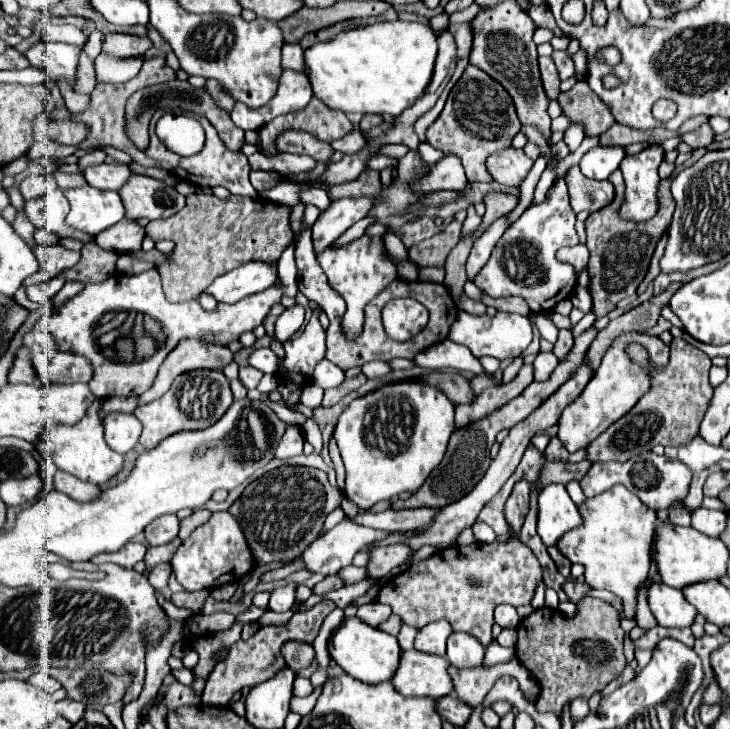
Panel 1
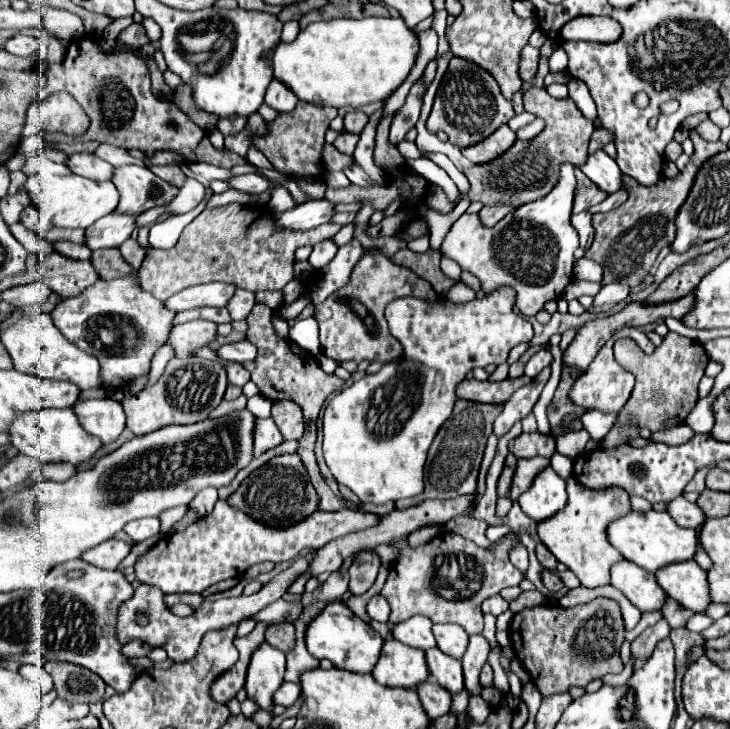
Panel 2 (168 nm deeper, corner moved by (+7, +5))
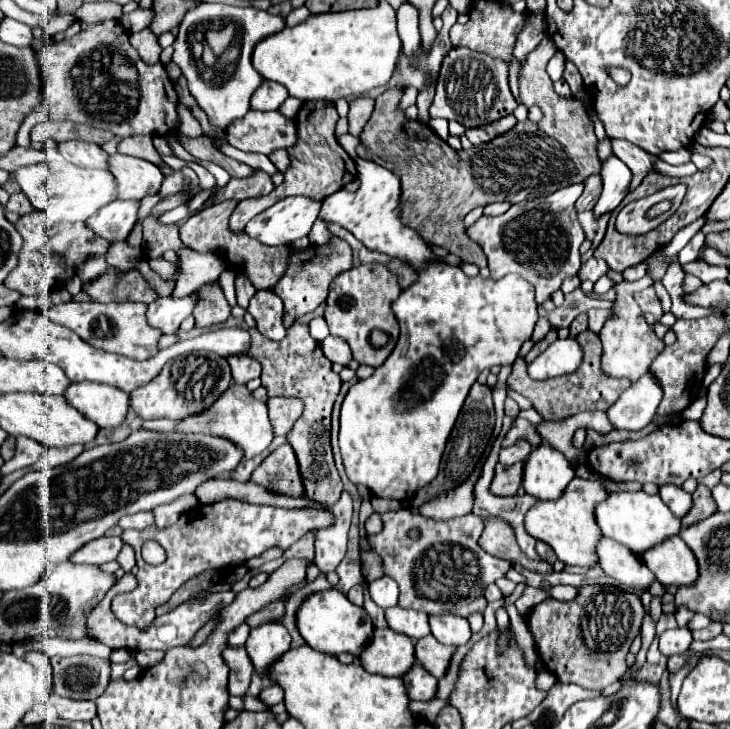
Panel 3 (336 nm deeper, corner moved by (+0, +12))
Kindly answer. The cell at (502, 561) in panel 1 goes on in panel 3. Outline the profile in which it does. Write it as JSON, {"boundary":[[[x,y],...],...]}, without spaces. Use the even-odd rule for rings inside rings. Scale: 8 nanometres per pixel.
{"boundary":[[[407,508],[383,514],[383,532],[369,536],[369,544],[383,558],[385,574],[399,584],[399,606],[413,608],[427,614],[455,614],[471,616],[483,612],[487,600],[483,590],[503,578],[511,560],[493,558],[478,544],[483,521],[475,514],[453,518],[447,522],[433,522],[421,514],[411,514]],[[419,528],[419,540],[409,540],[407,532]]]}

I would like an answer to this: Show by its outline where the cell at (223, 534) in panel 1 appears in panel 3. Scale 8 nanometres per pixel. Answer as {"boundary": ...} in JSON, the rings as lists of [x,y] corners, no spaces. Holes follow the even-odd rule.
{"boundary":[[[225,498],[215,504],[197,506],[185,512],[177,524],[157,530],[155,526],[145,530],[125,530],[121,534],[123,542],[131,544],[137,554],[137,590],[129,594],[119,594],[113,600],[113,614],[131,626],[147,628],[155,620],[155,608],[165,604],[175,590],[179,590],[187,580],[199,576],[205,570],[221,570],[245,564],[249,558],[263,554],[265,550],[277,546],[281,550],[291,548],[309,530],[321,530],[335,524],[335,516],[329,508],[275,508],[263,504],[249,504],[237,498]],[[147,538],[157,540],[165,548],[165,562],[159,566],[147,564],[141,558],[141,546]]]}

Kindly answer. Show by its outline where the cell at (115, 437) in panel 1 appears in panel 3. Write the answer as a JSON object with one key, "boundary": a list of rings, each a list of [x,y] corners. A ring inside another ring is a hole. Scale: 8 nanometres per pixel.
{"boundary":[[[73,382],[63,394],[85,418],[101,428],[119,428],[129,410],[129,394],[95,382]]]}

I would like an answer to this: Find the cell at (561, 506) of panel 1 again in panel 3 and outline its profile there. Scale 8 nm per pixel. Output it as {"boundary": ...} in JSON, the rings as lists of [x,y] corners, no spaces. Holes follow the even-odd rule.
{"boundary":[[[541,444],[525,460],[523,488],[537,500],[557,500],[573,476],[575,470],[567,458],[553,446]]]}

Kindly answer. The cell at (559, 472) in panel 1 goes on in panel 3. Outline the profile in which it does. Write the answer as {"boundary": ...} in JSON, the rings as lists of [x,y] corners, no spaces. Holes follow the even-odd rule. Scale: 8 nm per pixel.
{"boundary":[[[517,462],[509,468],[503,468],[501,464],[497,464],[495,468],[495,480],[491,484],[491,492],[497,492],[499,496],[513,496],[517,494],[521,482],[523,482],[523,464],[525,462]]]}

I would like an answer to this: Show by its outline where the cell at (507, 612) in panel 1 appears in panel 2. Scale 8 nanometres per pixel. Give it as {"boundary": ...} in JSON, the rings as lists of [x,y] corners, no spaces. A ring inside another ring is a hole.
{"boundary":[[[492,595],[492,597],[488,597],[484,603],[482,603],[482,611],[484,613],[492,613],[492,615],[500,615],[500,613],[504,613],[508,609],[508,601],[504,601],[500,595]]]}

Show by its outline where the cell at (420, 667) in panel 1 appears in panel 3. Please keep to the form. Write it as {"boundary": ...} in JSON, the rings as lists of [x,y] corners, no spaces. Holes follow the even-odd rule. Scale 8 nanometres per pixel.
{"boundary":[[[377,628],[359,660],[371,674],[405,676],[405,672],[411,670],[411,664],[415,664],[415,642],[391,628]]]}

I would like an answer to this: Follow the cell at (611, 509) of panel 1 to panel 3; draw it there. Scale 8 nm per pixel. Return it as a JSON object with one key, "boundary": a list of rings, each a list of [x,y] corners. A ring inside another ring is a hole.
{"boundary":[[[573,478],[571,484],[567,486],[567,492],[559,500],[553,502],[537,502],[525,516],[525,528],[527,532],[537,538],[547,542],[557,558],[563,564],[575,564],[575,566],[585,566],[593,568],[597,566],[599,558],[595,552],[597,542],[603,538],[597,518],[595,518],[595,506],[603,500],[607,500],[609,490],[605,488],[603,482],[599,480],[583,480],[583,478]]]}

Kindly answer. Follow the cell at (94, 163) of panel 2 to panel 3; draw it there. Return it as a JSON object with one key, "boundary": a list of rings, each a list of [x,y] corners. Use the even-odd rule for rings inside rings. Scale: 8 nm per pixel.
{"boundary":[[[63,142],[57,148],[75,166],[103,168],[103,170],[107,168],[109,154],[105,150],[101,150],[101,146],[95,146],[91,142]]]}

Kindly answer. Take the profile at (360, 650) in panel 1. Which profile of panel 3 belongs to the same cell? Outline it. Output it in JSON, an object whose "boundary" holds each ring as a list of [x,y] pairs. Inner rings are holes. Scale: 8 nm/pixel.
{"boundary":[[[335,588],[319,592],[319,594],[311,594],[303,602],[303,608],[299,608],[297,624],[299,624],[301,636],[305,638],[305,642],[311,648],[325,652],[325,654],[333,654],[333,656],[347,652],[347,654],[359,658],[363,648],[371,642],[373,632],[375,632],[375,626],[373,626],[369,614],[365,612],[365,608],[351,604],[349,598]]]}

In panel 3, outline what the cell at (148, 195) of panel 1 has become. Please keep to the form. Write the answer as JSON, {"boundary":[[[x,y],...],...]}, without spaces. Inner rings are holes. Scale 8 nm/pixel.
{"boundary":[[[123,154],[109,156],[109,170],[117,178],[119,198],[123,200],[143,200],[145,196],[155,196],[165,180],[159,166]]]}

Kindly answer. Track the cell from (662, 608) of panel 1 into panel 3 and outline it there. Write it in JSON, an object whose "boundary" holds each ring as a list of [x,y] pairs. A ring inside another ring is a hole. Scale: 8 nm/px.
{"boundary":[[[601,538],[597,544],[597,554],[599,566],[605,570],[605,574],[623,586],[645,592],[655,582],[653,572],[643,564],[643,560],[611,538]]]}

